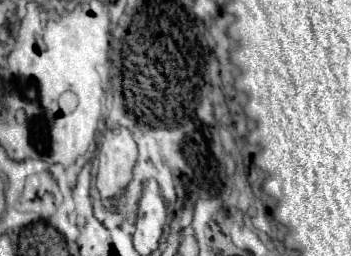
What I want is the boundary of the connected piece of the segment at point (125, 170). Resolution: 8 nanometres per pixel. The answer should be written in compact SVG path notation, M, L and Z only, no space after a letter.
M127 128L107 130L99 150L97 188L101 192L103 206L113 208L113 200L125 196L127 184L133 178L133 166L137 162L137 146Z

